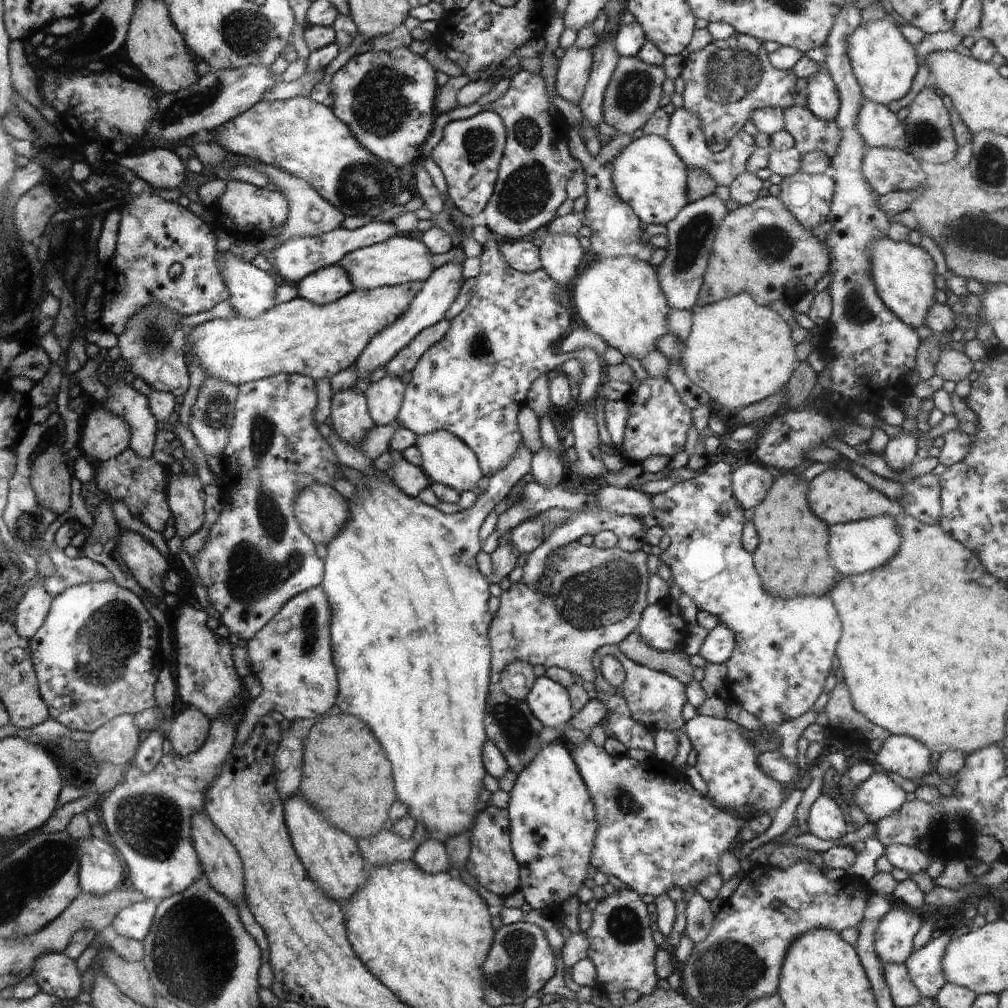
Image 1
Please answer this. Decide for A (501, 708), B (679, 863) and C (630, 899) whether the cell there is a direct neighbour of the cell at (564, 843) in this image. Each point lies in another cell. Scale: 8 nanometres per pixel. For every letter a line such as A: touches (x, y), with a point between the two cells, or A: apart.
A: touches (531, 760)
B: touches (590, 799)
C: apart

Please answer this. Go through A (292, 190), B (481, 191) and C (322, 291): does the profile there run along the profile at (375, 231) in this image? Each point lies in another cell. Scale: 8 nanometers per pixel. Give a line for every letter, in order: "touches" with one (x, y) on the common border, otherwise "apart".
A: touches (308, 235)
B: apart
C: touches (315, 271)

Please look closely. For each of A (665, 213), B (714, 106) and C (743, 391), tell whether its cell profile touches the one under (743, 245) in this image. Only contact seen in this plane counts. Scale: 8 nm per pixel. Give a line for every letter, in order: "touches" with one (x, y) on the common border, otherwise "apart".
A: apart
B: apart
C: touches (734, 295)

